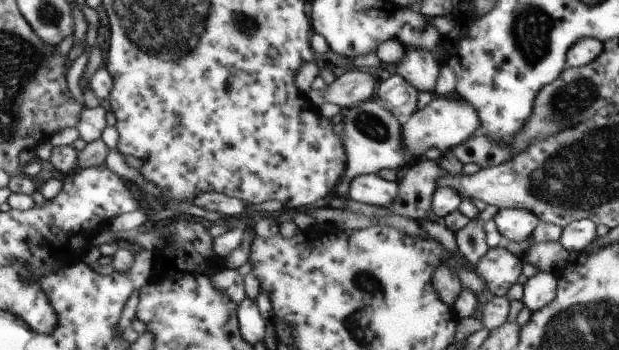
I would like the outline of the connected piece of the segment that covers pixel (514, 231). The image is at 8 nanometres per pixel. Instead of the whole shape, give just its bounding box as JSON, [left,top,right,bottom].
[492,208,539,243]

